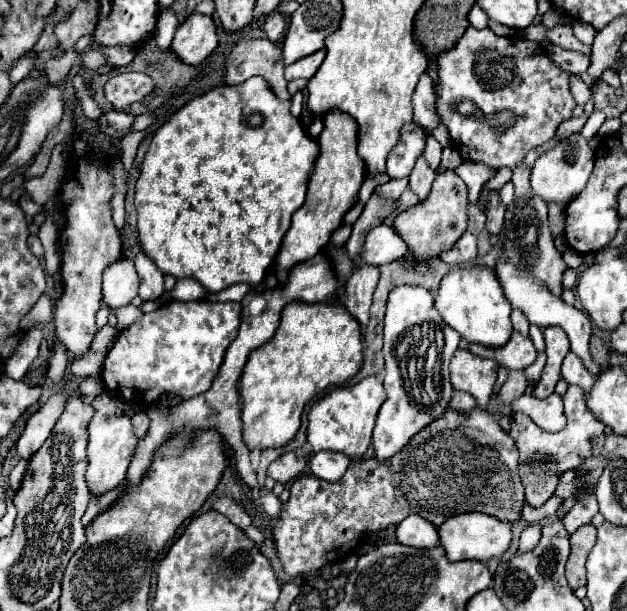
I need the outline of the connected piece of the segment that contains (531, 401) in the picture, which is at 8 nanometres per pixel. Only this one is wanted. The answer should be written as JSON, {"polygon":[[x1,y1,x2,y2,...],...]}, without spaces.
{"polygon":[[524,393,516,401,512,401,512,411,528,413,532,421,546,431,560,431,566,423,562,397,556,393,546,399,538,399,532,393]]}

